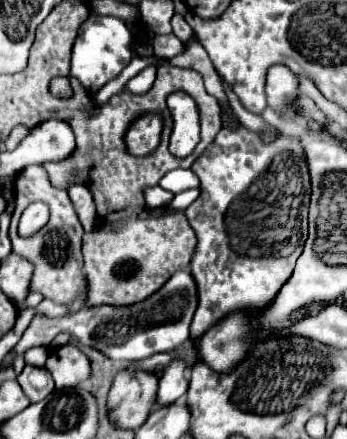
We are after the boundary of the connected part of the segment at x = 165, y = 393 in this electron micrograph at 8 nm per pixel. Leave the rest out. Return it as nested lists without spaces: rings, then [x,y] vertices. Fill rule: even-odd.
[[[174,362],[174,366],[168,366],[158,382],[158,392],[156,392],[156,406],[170,406],[178,400],[184,400],[186,396],[186,366],[182,362]]]

